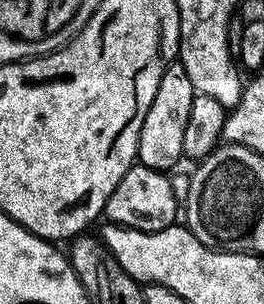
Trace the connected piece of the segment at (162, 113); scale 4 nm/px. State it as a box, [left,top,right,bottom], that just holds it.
[138,61,195,172]

